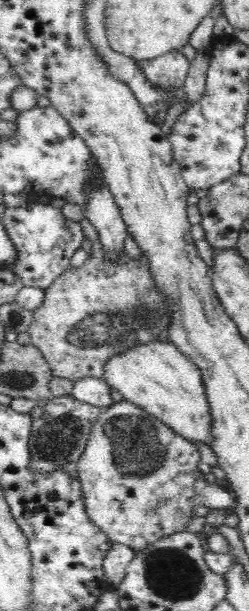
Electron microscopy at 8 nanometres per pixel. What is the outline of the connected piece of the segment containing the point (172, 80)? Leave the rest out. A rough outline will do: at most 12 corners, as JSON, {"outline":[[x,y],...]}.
{"outline":[[181,50],[141,61],[147,79],[181,88],[191,64]]}

